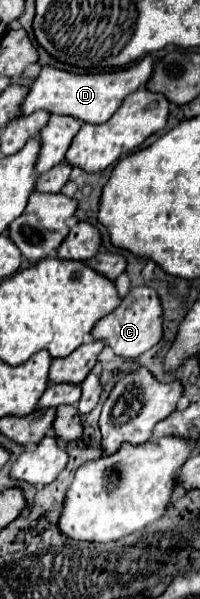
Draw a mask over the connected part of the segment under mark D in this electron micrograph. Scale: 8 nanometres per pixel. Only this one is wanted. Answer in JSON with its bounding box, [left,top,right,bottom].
[21,57,153,125]

